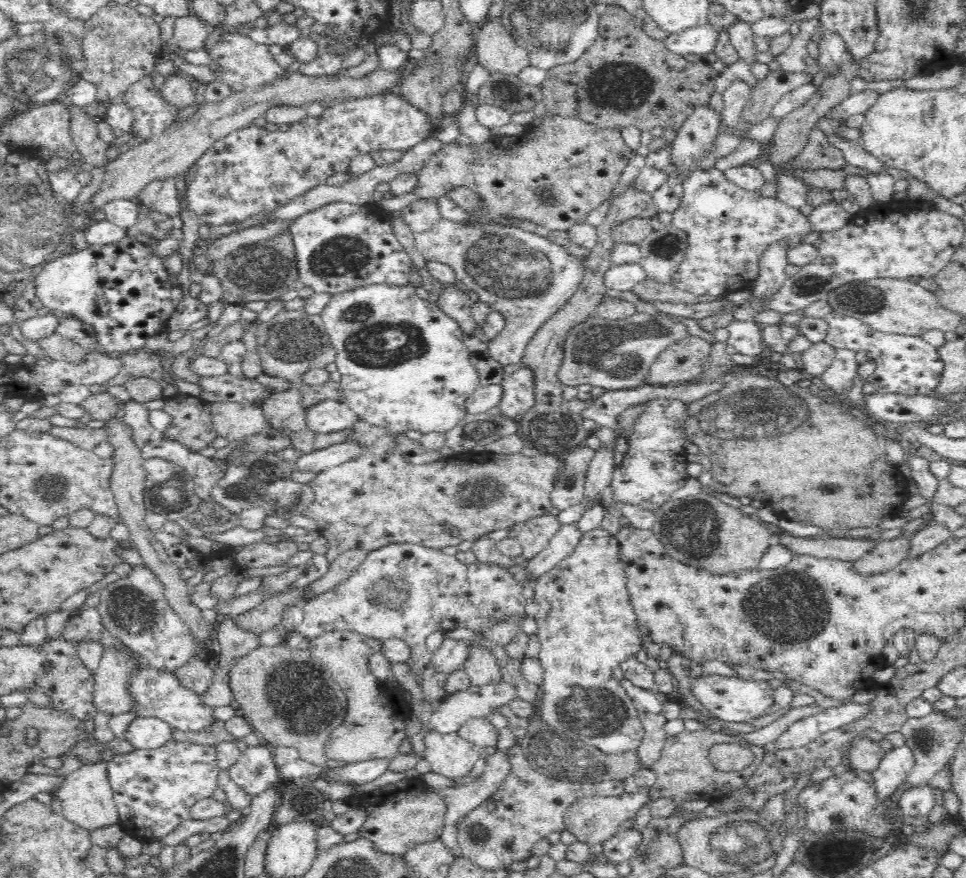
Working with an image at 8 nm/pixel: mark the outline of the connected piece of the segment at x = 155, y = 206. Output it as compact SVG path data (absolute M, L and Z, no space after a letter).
M170 177L150 181L135 200L146 210L161 212L171 218L180 214L178 190L174 180L170 180Z

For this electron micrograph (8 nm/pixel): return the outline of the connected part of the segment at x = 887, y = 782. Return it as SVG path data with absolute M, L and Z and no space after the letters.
M905 743L896 746L890 752L884 752L878 768L871 772L874 788L880 800L890 798L893 792L902 784L907 772L915 763L913 750Z

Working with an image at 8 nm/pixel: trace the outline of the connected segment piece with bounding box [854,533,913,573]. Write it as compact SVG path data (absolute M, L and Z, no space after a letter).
M913 535L898 536L898 538L877 543L865 556L854 560L854 567L862 573L886 572L908 559L912 549Z

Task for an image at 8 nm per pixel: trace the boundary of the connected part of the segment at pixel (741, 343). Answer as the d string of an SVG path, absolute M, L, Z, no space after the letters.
M749 316L744 320L733 320L728 326L728 344L738 352L752 356L757 361L764 360L770 353L762 343L761 328Z

